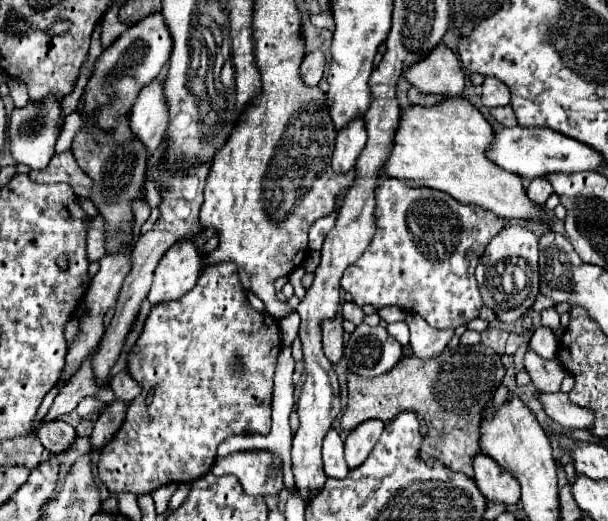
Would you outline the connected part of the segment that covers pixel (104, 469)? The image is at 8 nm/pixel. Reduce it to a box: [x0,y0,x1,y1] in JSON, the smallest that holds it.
[98,264,280,494]

